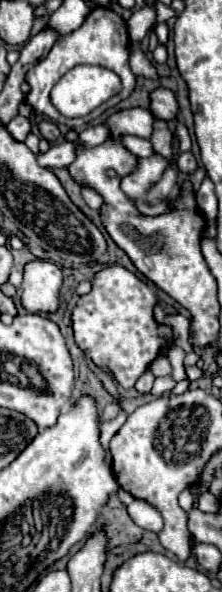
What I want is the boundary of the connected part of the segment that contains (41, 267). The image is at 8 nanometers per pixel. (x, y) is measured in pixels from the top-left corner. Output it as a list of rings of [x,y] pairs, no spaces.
[[[33,260],[25,266],[25,280],[23,280],[23,294],[21,306],[31,314],[55,314],[61,306],[59,290],[63,284],[61,268],[53,262]]]

